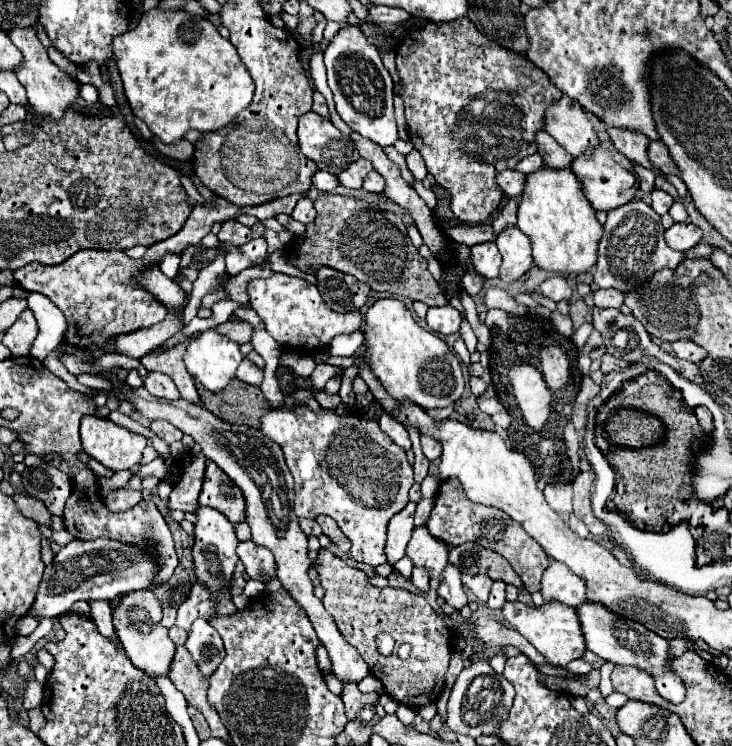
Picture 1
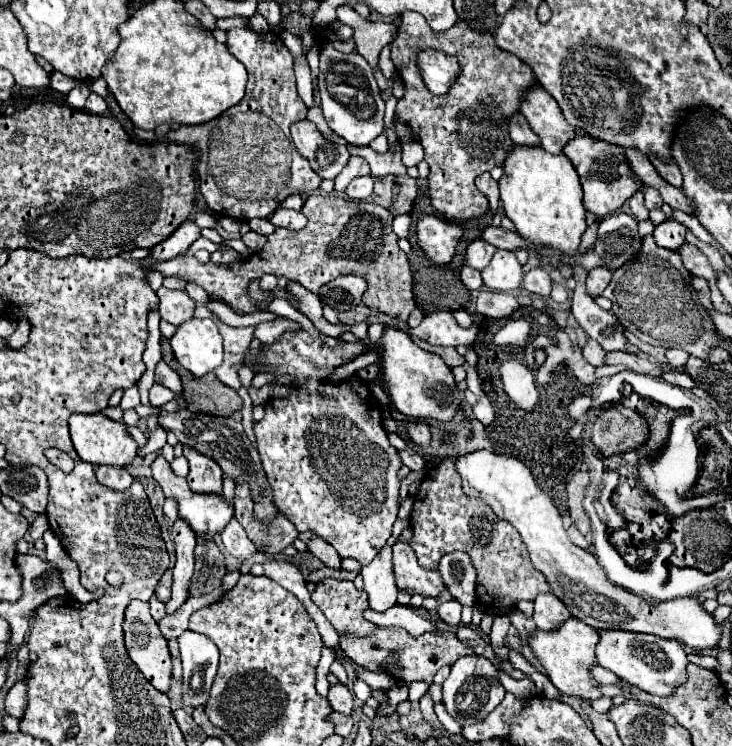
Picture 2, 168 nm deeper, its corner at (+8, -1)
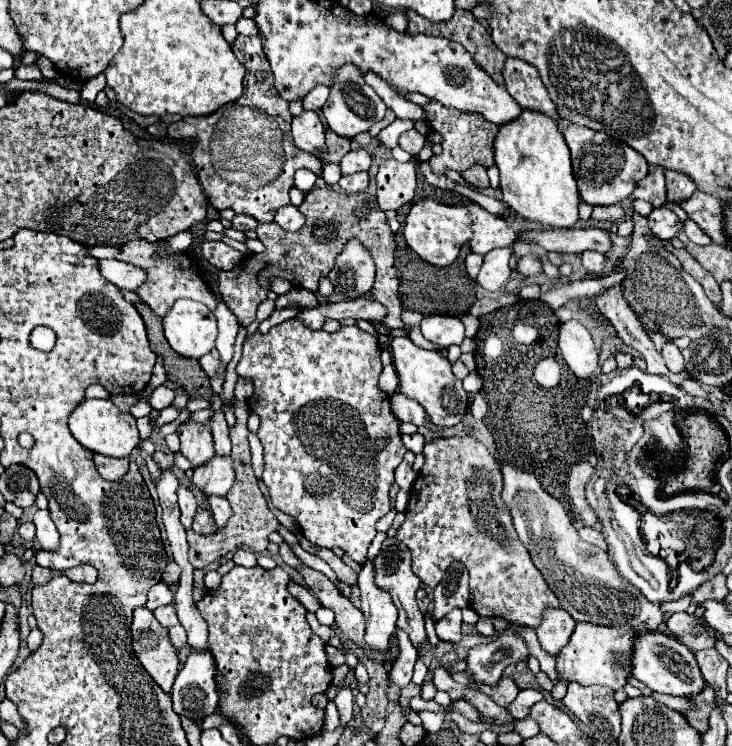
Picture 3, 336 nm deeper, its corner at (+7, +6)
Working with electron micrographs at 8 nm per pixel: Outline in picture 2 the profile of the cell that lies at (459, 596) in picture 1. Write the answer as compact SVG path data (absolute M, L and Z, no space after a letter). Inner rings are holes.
M456 600L442 602L440 610L438 610L438 618L448 626L458 626L460 624L460 610L462 610L462 604Z

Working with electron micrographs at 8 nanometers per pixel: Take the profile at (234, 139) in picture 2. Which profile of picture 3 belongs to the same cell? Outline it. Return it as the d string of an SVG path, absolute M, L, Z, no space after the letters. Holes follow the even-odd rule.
M237 35L235 43L231 45L233 53L237 59L245 65L247 73L243 79L245 91L243 95L227 103L225 107L217 109L211 115L205 117L183 117L177 123L171 123L167 127L171 139L193 139L193 155L191 161L197 169L197 179L203 187L203 193L207 195L209 203L215 209L233 209L235 213L245 213L255 217L257 221L273 221L273 215L279 207L289 203L289 189L293 187L293 175L297 169L309 169L317 177L323 173L323 165L315 155L309 155L301 149L295 147L289 131L291 131L291 111L289 111L289 101L281 99L277 89L273 87L273 71L269 67L269 61L263 53L263 37L243 37Z

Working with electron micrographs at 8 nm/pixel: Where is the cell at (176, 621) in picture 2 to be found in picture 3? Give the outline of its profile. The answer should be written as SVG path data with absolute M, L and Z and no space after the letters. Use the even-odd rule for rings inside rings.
M163 605L163 607L157 607L153 611L153 615L157 617L157 621L163 625L163 627L173 627L177 625L177 613L175 613L175 607L173 605Z

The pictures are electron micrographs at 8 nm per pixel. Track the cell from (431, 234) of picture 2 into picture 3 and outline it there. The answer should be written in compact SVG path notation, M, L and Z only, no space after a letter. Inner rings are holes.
M423 199L413 203L407 219L405 219L405 227L403 227L403 235L407 245L425 261L445 267L451 265L457 255L461 245L469 243L473 253L485 255L495 247L509 247L515 241L515 231L507 225L505 219L491 215L489 211L481 209L479 205L467 205L467 207L449 207L449 205L441 205L433 199Z

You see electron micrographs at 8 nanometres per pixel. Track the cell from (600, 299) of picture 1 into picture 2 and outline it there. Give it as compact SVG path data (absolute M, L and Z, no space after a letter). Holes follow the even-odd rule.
M596 266L596 268L592 268L592 270L588 272L588 278L586 278L586 288L588 288L588 292L600 296L600 292L608 286L610 276L612 276L612 272L610 272L606 266Z

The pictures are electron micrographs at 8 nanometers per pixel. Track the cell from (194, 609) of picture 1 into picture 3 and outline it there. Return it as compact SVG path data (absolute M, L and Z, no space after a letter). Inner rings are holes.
M179 485L177 495L179 495L179 509L181 509L181 523L183 523L183 527L189 531L191 525L193 525L195 511L197 511L195 493L193 493L191 489L187 489L185 485Z

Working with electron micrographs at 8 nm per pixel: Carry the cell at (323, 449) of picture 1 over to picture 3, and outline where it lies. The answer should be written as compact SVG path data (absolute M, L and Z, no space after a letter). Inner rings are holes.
M289 319L281 325L275 325L269 329L269 333L261 335L261 333L255 333L251 339L247 339L243 343L243 357L241 361L237 363L237 375L243 378L250 379L255 385L255 391L249 399L249 409L251 413L257 413L261 417L261 427L257 431L257 437L261 439L261 445L263 445L263 457L265 457L265 465L263 465L263 483L267 485L269 489L269 495L271 495L271 501L273 505L295 517L303 535L313 543L313 545L319 545L319 547L341 547L353 561L361 563L361 559L367 557L367 549L373 541L373 537L377 535L377 529L375 529L375 523L389 513L391 505L389 505L389 485L393 481L393 471L395 467L403 461L403 455L405 455L405 445L401 441L401 433L399 433L399 421L395 419L395 415L391 413L391 407L389 407L389 397L377 387L377 377L383 369L381 361L379 361L379 353L381 353L381 347L377 343L377 339L365 331L361 331L357 325L353 327L343 327L341 331L337 333L327 333L327 331L313 331L309 327L305 327L299 319Z

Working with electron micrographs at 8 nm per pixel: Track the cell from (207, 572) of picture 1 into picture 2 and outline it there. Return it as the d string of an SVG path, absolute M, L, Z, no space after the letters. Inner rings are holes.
M156 458L156 462L152 464L152 476L162 486L164 494L178 502L180 518L184 518L198 534L208 532L210 536L214 536L214 532L222 532L224 526L228 524L228 518L234 516L234 506L230 502L226 502L226 498L222 494L196 494L196 492L192 492L186 478L176 476L164 458Z

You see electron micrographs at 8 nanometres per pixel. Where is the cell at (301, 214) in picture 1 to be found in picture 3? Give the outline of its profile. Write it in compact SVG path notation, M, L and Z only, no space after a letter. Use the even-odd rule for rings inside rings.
M285 205L277 209L275 223L279 223L287 231L297 231L305 223L305 215L295 205Z

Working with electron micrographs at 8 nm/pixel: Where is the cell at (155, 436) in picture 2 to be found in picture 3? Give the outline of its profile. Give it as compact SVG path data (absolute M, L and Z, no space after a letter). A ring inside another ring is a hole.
M167 407L167 409L163 409L163 411L159 411L159 413L157 413L157 417L153 419L153 427L155 427L155 429L159 429L161 425L175 421L177 417L179 417L179 411L177 411L175 407Z

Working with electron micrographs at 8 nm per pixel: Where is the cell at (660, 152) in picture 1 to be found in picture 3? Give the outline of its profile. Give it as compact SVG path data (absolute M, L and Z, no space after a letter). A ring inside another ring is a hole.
M665 169L665 181L667 181L667 199L673 203L687 199L697 189L697 185L691 177L687 177L685 173L671 171L671 169Z

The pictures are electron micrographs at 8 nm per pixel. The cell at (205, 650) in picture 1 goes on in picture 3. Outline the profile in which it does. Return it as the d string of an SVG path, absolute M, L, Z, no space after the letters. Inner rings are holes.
M189 651L187 661L175 677L171 699L175 713L193 721L201 721L203 715L217 709L219 695L215 685L215 659L211 651Z

